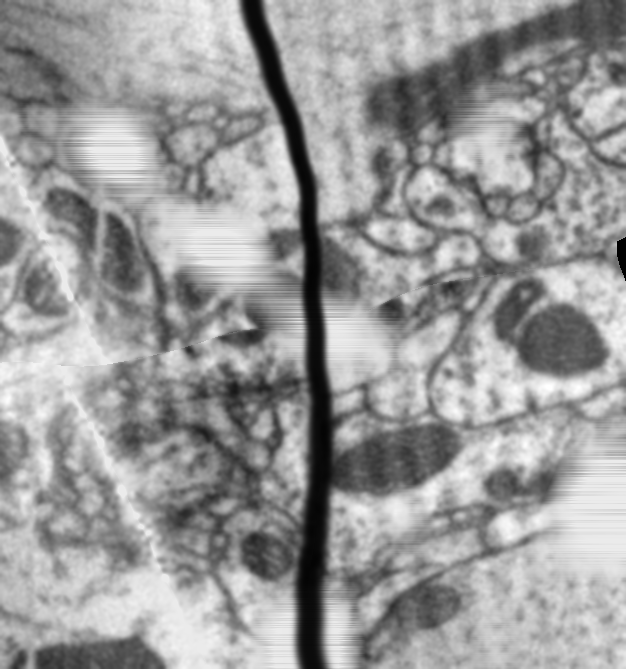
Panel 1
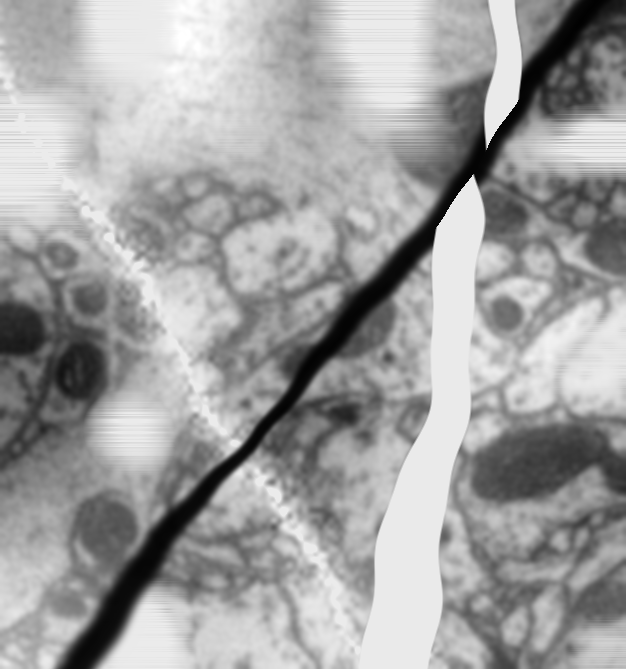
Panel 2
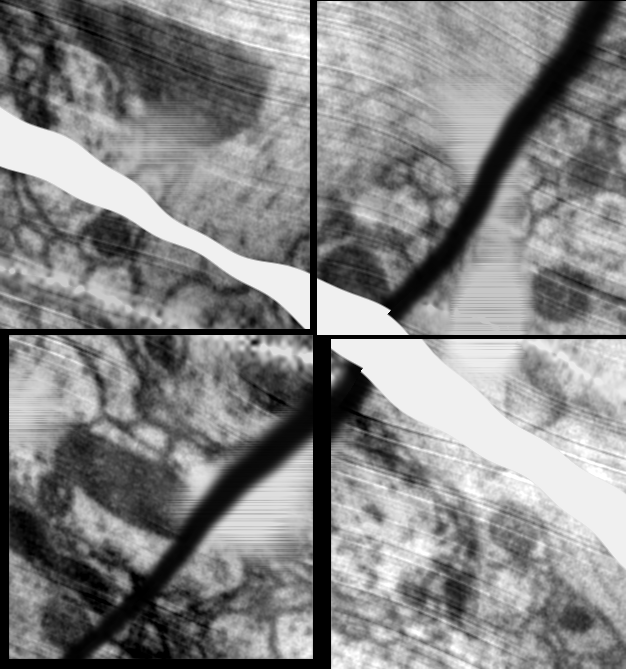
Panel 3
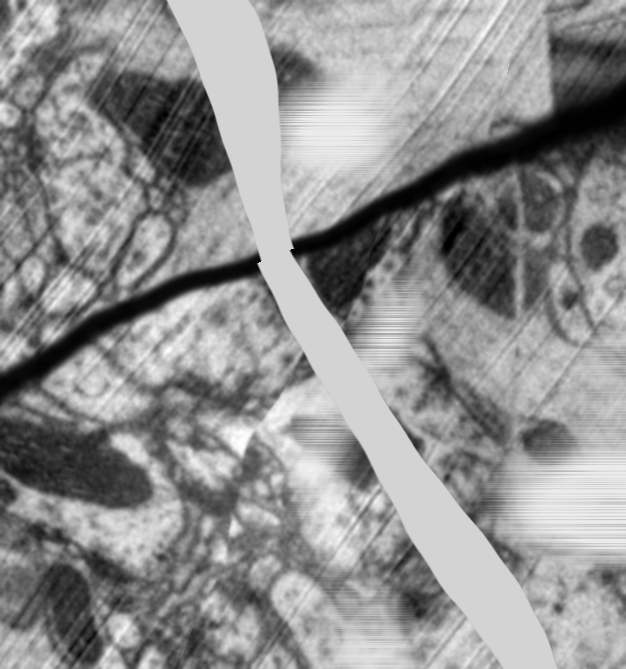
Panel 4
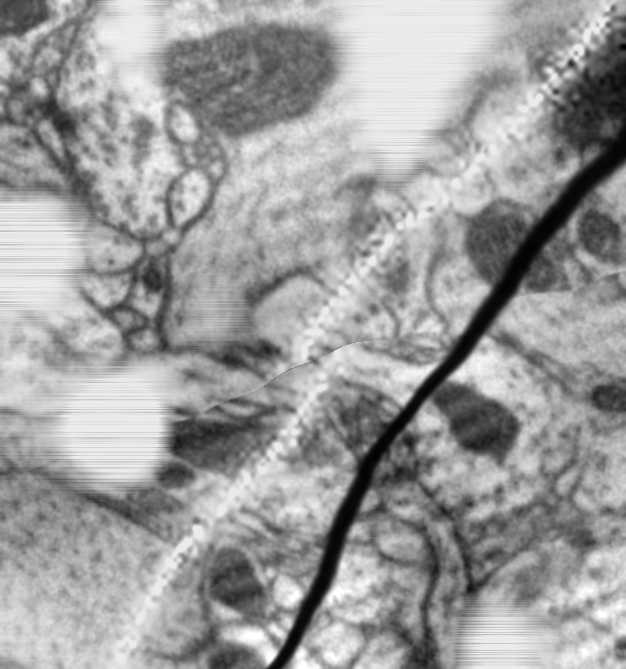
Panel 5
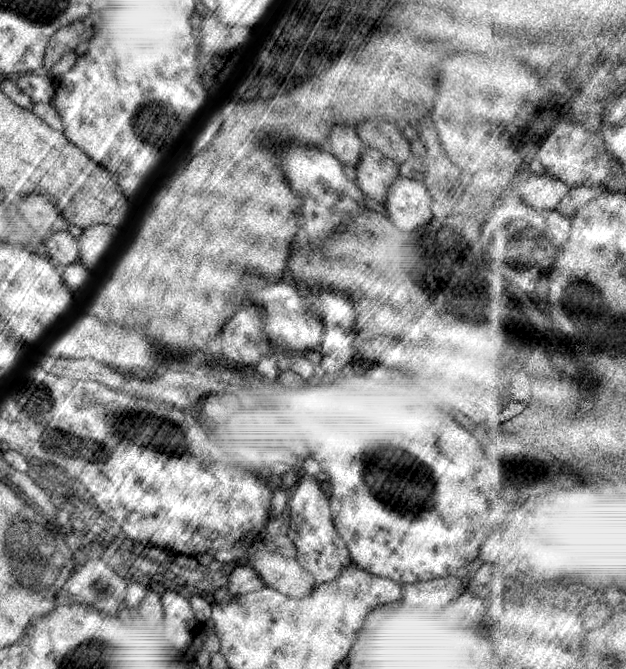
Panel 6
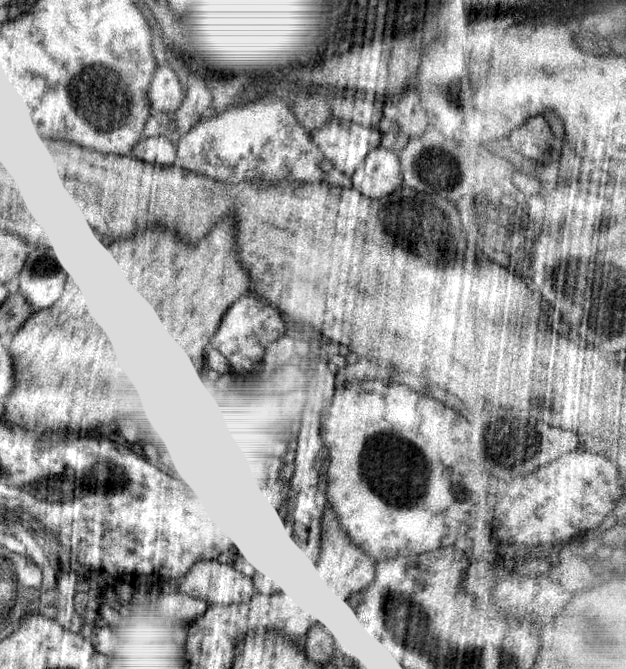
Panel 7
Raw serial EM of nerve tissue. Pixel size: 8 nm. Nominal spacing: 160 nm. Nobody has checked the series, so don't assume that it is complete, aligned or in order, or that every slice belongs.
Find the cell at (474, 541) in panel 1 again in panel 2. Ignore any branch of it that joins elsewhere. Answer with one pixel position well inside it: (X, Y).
(357, 478)

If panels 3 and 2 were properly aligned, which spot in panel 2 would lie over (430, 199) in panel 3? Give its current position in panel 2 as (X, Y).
(219, 237)

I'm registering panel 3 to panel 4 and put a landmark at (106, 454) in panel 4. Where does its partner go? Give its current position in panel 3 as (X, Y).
(180, 485)

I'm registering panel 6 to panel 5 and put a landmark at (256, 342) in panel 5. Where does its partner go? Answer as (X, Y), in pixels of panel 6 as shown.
(190, 313)

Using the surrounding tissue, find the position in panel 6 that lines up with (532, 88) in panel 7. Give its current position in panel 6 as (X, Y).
(570, 116)

